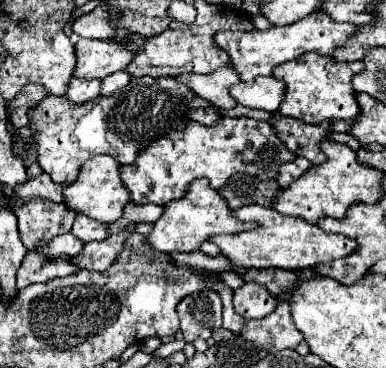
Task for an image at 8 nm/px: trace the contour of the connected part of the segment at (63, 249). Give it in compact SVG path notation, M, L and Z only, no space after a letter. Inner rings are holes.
M67 233L67 235L59 235L53 241L49 241L45 249L47 249L45 253L49 253L49 255L69 255L69 257L73 257L73 255L79 255L79 251L83 249L83 243L77 237L73 237L71 233Z

